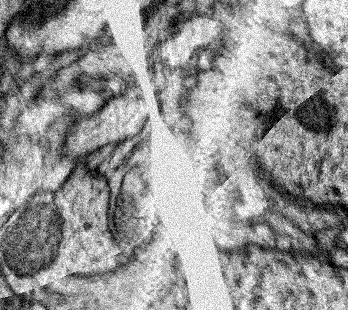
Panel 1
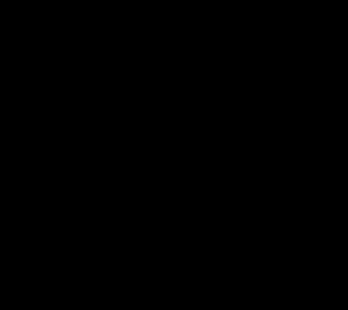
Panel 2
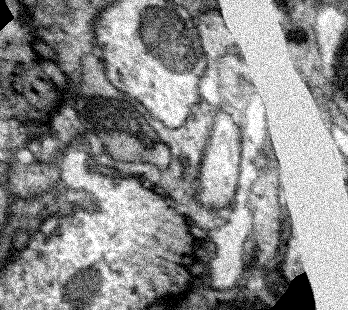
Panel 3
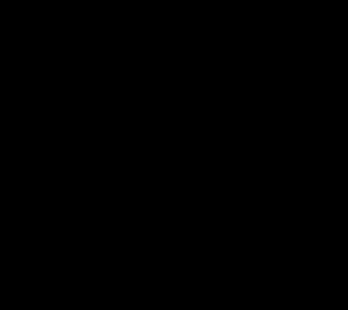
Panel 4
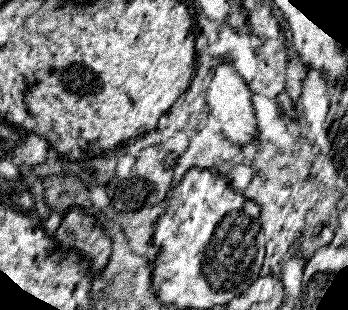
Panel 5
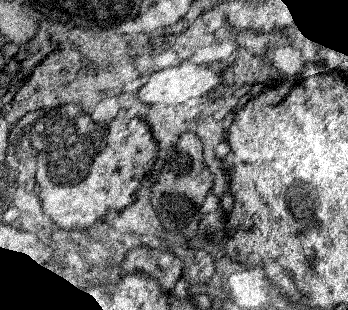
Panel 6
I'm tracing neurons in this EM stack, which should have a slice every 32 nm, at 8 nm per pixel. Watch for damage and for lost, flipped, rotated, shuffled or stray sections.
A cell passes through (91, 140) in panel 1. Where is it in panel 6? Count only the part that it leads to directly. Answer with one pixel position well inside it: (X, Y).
(181, 86)

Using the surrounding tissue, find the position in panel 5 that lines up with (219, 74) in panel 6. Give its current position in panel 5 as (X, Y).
(223, 53)

